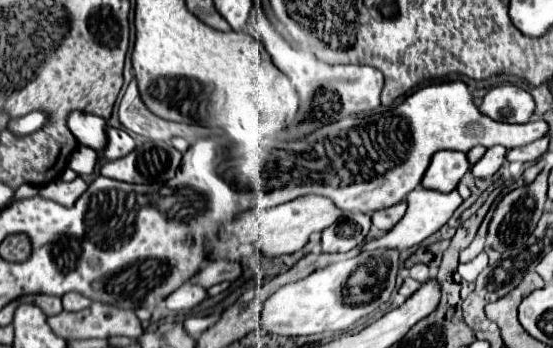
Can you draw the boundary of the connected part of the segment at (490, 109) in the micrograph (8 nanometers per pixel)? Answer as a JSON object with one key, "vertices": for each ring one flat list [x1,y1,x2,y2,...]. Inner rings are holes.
{"vertices":[[498,85,490,89,480,111,494,121,528,123,534,113,534,97,518,85]]}

